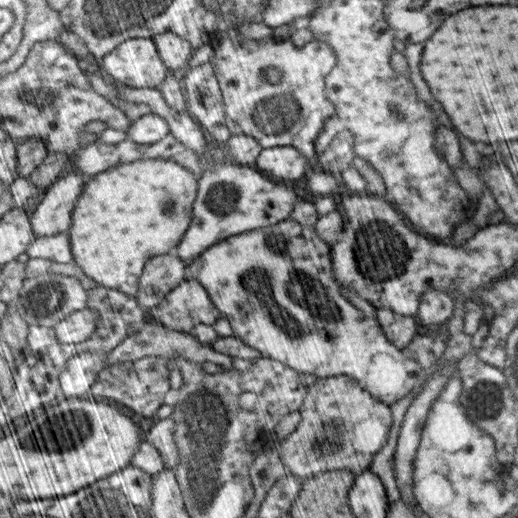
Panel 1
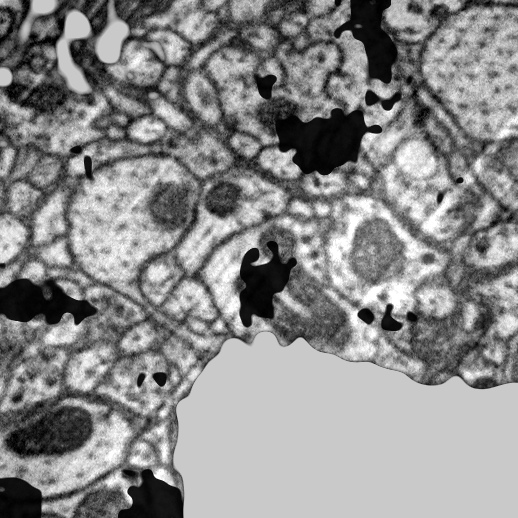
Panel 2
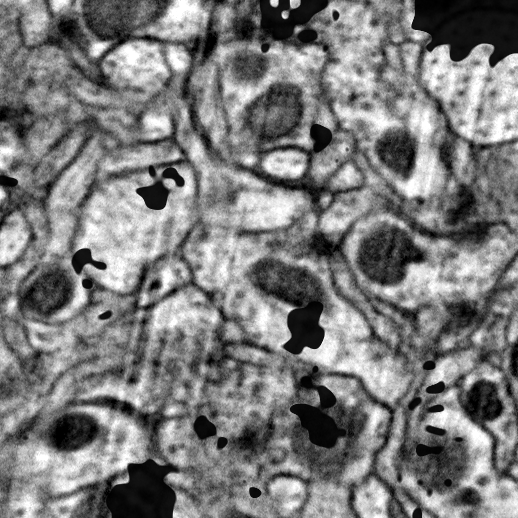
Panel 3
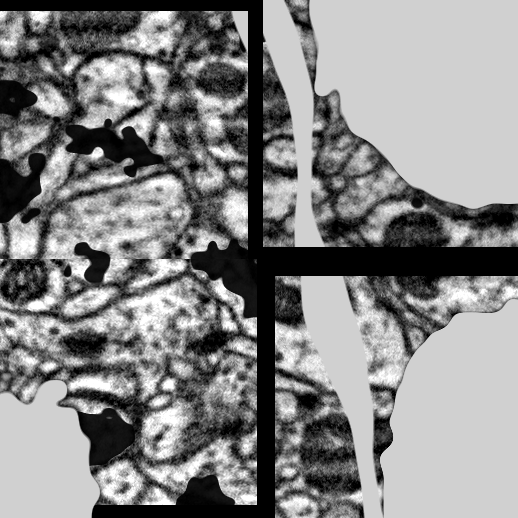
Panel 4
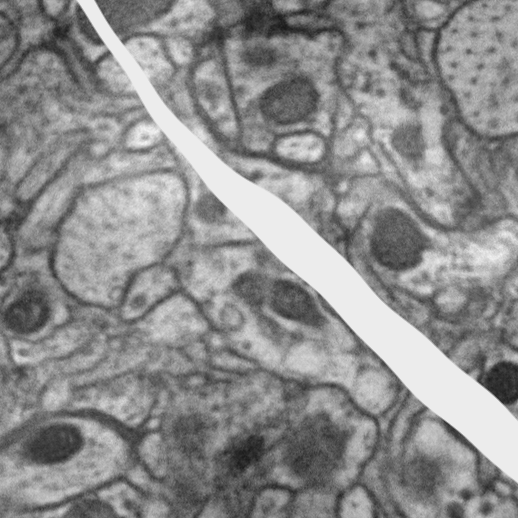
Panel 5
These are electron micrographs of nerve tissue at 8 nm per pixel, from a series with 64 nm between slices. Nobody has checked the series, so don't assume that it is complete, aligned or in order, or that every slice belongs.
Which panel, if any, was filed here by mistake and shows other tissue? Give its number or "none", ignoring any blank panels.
none

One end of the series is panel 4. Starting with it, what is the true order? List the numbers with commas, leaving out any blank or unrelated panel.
4, 3, 5, 1, 2

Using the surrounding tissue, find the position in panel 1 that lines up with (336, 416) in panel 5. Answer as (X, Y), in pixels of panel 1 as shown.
(348, 405)

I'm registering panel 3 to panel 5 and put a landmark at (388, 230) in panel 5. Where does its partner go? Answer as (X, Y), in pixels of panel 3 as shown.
(374, 243)

